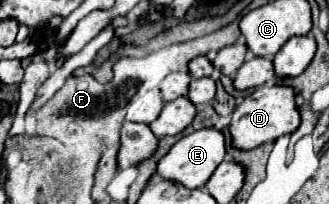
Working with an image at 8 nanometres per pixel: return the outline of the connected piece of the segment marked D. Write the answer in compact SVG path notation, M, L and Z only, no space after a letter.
M262 85L256 87L232 113L230 133L232 145L238 149L254 149L262 143L276 141L280 135L296 131L300 125L300 111L292 87L286 85Z

